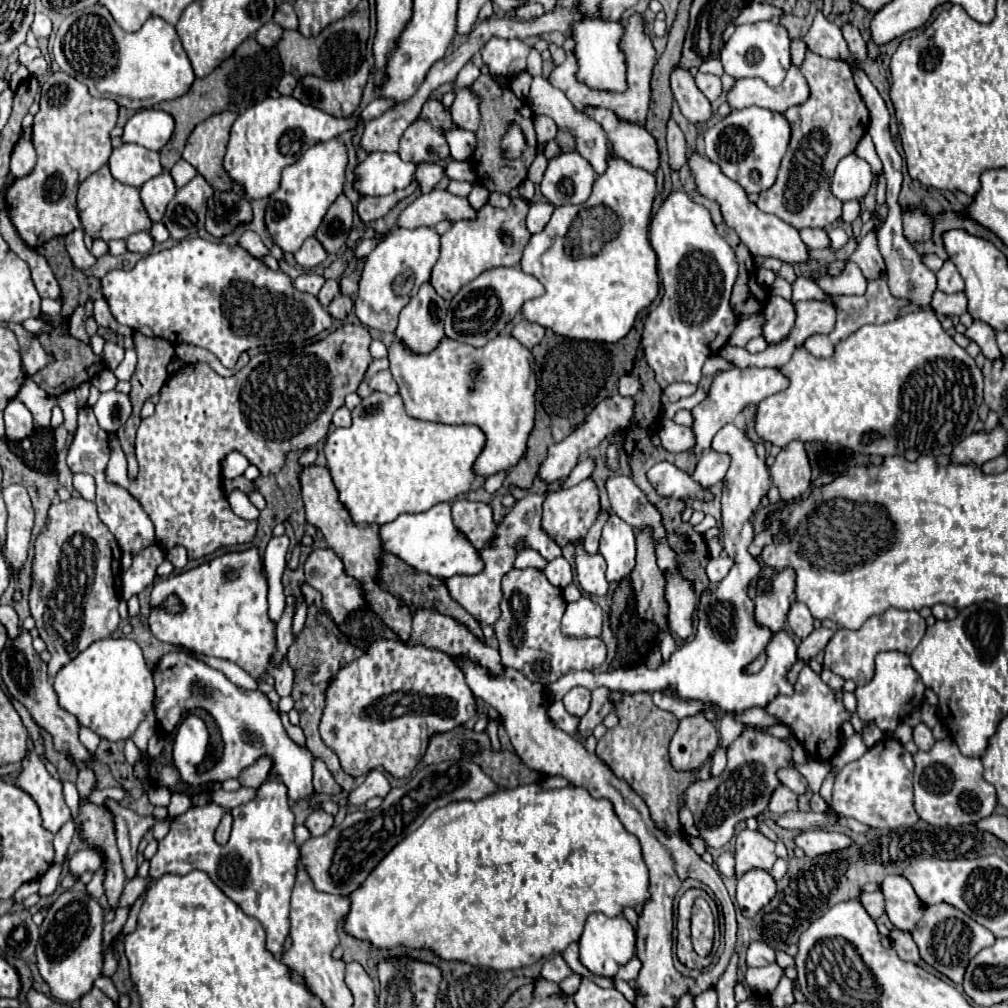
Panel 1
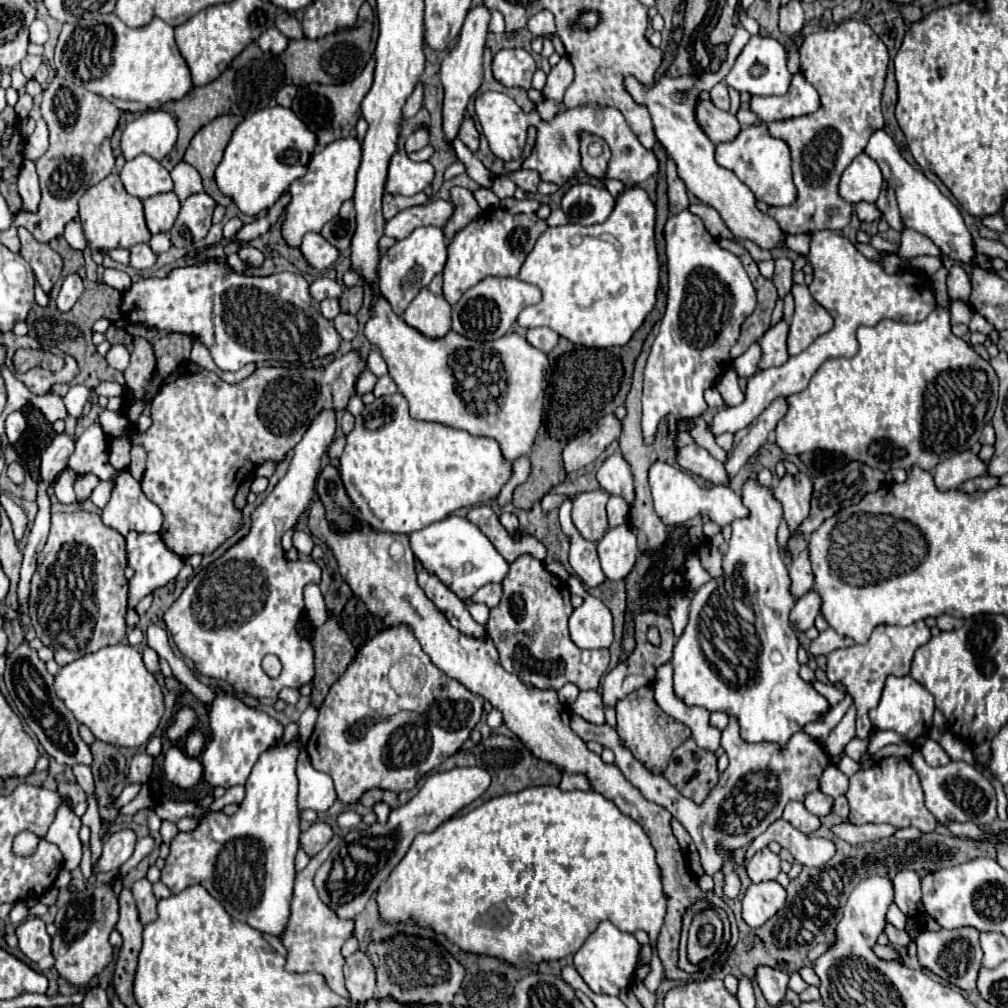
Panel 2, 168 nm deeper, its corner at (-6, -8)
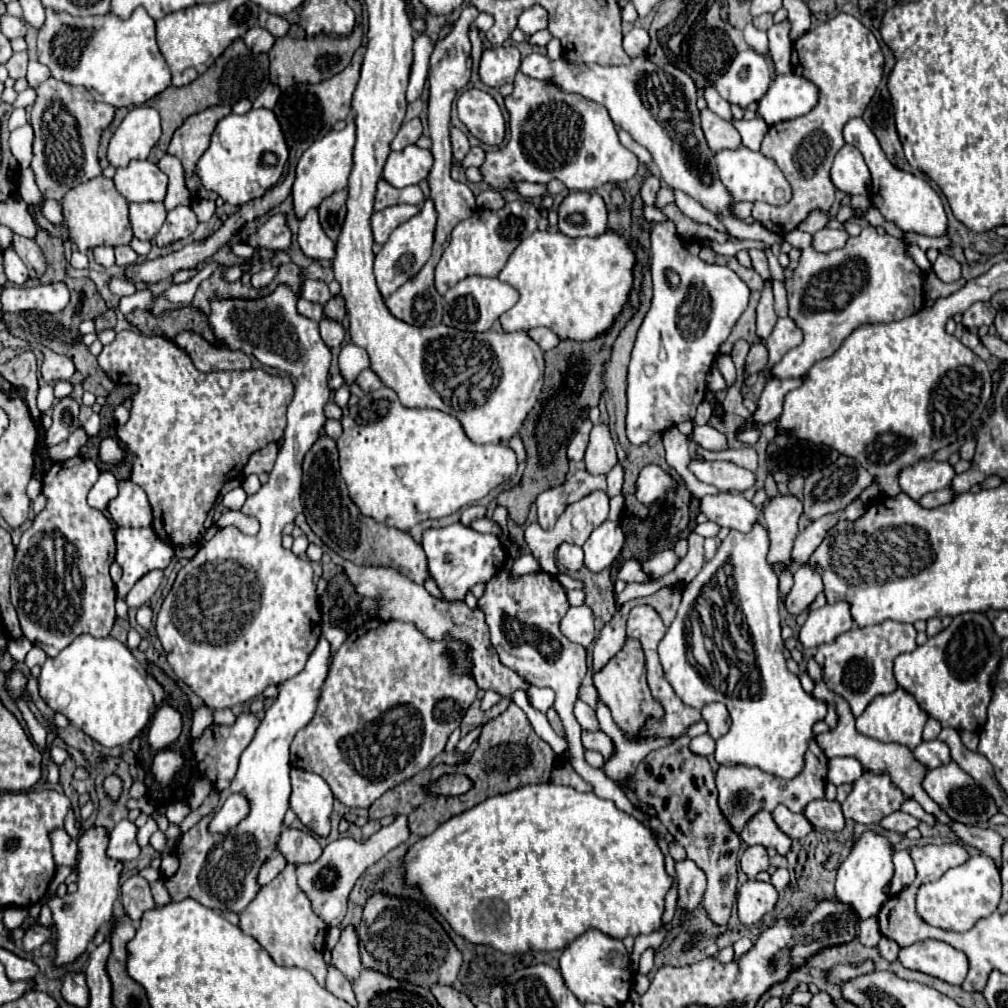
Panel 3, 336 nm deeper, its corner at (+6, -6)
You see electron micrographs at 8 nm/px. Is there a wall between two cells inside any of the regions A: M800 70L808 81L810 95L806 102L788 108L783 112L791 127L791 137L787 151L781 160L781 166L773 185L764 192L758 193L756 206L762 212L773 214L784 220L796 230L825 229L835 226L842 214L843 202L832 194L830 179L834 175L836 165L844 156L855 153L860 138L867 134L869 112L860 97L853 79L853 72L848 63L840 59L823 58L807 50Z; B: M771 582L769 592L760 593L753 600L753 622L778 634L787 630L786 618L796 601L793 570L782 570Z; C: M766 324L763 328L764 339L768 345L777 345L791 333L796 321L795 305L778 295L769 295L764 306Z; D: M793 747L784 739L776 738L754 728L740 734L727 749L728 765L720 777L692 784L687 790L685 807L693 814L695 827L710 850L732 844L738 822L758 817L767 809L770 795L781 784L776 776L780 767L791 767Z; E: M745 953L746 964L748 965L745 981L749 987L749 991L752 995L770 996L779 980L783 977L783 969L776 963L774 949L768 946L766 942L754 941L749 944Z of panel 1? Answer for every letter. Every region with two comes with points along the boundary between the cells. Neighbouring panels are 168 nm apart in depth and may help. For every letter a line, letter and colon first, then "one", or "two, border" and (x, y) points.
A: one
B: one
C: one
D: one
E: two, border (775, 963), (770, 962), (766, 965), (748, 967)

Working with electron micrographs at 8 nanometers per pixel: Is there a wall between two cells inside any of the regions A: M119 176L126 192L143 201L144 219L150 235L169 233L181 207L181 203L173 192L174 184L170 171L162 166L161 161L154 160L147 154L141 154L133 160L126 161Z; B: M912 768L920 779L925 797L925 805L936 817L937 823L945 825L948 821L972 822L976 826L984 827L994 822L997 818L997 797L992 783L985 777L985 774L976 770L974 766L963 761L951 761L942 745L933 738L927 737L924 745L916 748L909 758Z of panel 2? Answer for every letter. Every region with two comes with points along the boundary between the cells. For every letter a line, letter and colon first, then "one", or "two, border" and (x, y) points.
A: two, border (172, 191), (156, 193), (142, 200)
B: two, border (919, 748), (919, 752), (930, 765), (943, 765), (951, 761)

